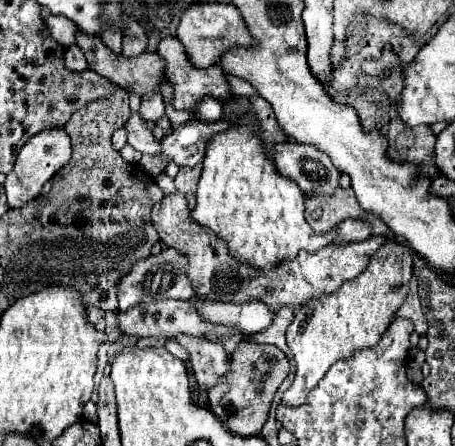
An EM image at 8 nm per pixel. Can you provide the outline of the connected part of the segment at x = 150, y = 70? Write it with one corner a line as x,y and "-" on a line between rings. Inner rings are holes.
80,30
76,32
76,44
82,48
82,52
86,54
86,60
88,60
88,68
98,72
100,76
108,78
108,80
114,80
114,84
118,84
120,88
126,88
126,90
136,90
140,96
150,96
158,90
160,82
162,82
162,76
164,76
164,64
160,60
160,56
156,56
154,52
142,52
140,56
132,56
132,58
126,58
122,54
114,54
104,42
100,36
84,36

